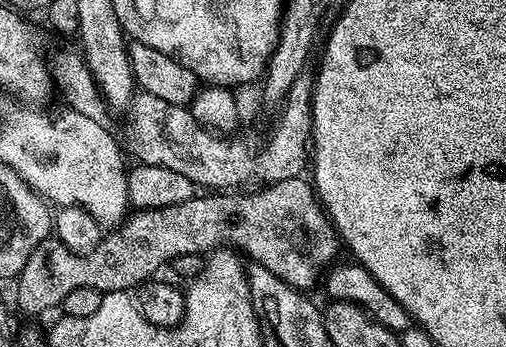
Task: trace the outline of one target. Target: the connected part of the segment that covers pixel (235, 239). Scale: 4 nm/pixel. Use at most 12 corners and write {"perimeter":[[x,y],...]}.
{"perimeter":[[312,181],[135,210],[98,246],[50,236],[25,314],[131,292],[179,255],[244,248],[311,290],[341,241]]}

